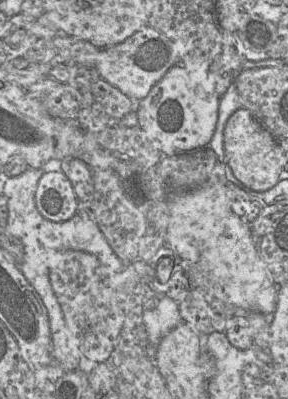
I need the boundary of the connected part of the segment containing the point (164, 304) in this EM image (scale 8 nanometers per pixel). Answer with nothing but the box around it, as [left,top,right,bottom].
[143,295,182,359]

